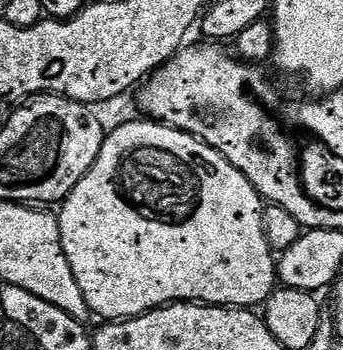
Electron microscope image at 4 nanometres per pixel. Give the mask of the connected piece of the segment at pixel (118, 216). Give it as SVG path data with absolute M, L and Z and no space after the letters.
M151 119L128 121L116 130L109 132L104 138L98 159L90 167L90 171L76 184L74 191L65 197L58 209L60 222L60 238L66 251L66 259L70 263L70 271L74 271L74 279L78 279L78 287L82 287L82 295L86 295L86 303L93 314L96 313L108 323L115 323L129 317L140 317L153 309L162 309L166 305L177 303L199 303L202 305L223 305L225 307L260 307L268 300L272 290L277 288L277 258L274 256L264 230L265 202L255 187L223 157L214 147L205 141L199 141L194 135L183 133L171 125L161 125Z

